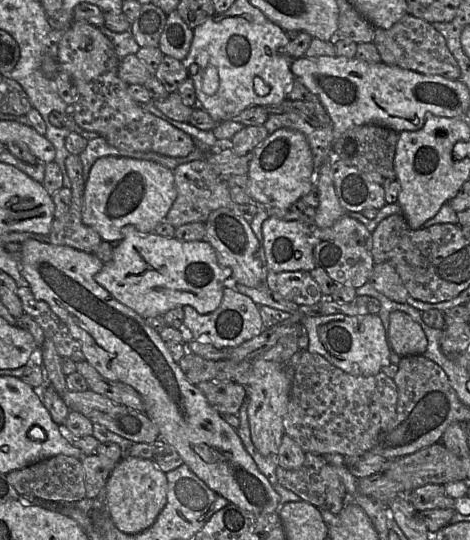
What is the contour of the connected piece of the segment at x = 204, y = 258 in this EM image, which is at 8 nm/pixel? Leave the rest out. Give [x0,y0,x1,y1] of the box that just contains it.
[95,226,232,319]

